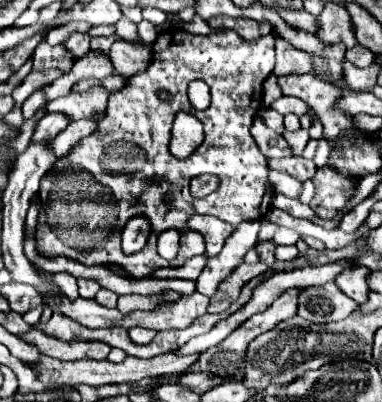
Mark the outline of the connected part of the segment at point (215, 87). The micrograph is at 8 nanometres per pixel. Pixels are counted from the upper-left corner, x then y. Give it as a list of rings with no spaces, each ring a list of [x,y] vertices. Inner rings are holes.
[[[170,28],[170,30],[164,30],[156,44],[152,46],[152,62],[148,66],[148,70],[132,76],[126,80],[126,86],[118,92],[114,92],[108,100],[106,114],[102,120],[98,122],[98,132],[102,134],[102,139],[116,140],[109,144],[105,144],[106,152],[102,155],[104,159],[98,158],[100,167],[101,162],[109,162],[109,171],[103,174],[103,171],[99,171],[99,168],[90,172],[91,176],[98,183],[106,186],[110,191],[120,194],[125,194],[125,187],[129,181],[134,178],[134,184],[136,184],[136,192],[132,192],[132,196],[121,196],[118,198],[118,220],[116,222],[126,222],[130,216],[146,216],[150,220],[150,226],[152,226],[152,232],[150,232],[150,238],[148,238],[148,244],[136,252],[136,254],[130,254],[130,256],[124,256],[124,252],[120,250],[120,242],[118,246],[112,246],[112,248],[102,248],[102,254],[100,254],[100,264],[118,264],[122,266],[128,276],[134,276],[134,278],[146,278],[154,268],[158,266],[170,266],[168,260],[160,258],[158,252],[156,252],[156,238],[160,232],[168,230],[168,228],[176,228],[180,230],[182,238],[180,238],[180,256],[176,260],[188,260],[196,254],[204,254],[206,246],[204,246],[204,238],[202,234],[194,232],[194,230],[188,230],[186,228],[186,220],[192,216],[192,214],[210,214],[210,216],[216,216],[232,226],[238,226],[240,222],[246,222],[246,220],[260,220],[260,216],[264,216],[270,208],[270,202],[274,198],[274,188],[270,186],[268,182],[268,164],[266,164],[266,158],[264,154],[260,152],[260,148],[254,144],[254,138],[250,136],[250,124],[254,122],[254,116],[262,104],[262,82],[268,78],[268,74],[274,70],[274,36],[264,36],[260,40],[254,40],[254,42],[246,42],[242,40],[234,30],[226,30],[222,34],[214,34],[214,36],[194,36],[186,30],[176,30],[176,28]],[[190,80],[204,80],[208,86],[210,86],[210,94],[212,94],[212,104],[198,112],[190,106],[188,102],[188,96],[186,96],[186,88],[188,88],[188,82]],[[156,90],[172,90],[172,100],[170,102],[160,102],[158,96],[156,96]],[[176,112],[190,112],[190,114],[196,114],[201,122],[204,122],[204,142],[196,148],[196,152],[192,152],[186,160],[178,160],[174,158],[170,152],[168,152],[168,142],[170,142],[170,128],[172,128],[172,122],[174,122],[174,116]],[[140,164],[146,166],[146,170],[140,168]],[[198,174],[218,174],[218,178],[222,178],[218,190],[206,198],[194,198],[188,190],[188,180],[198,176]]]

